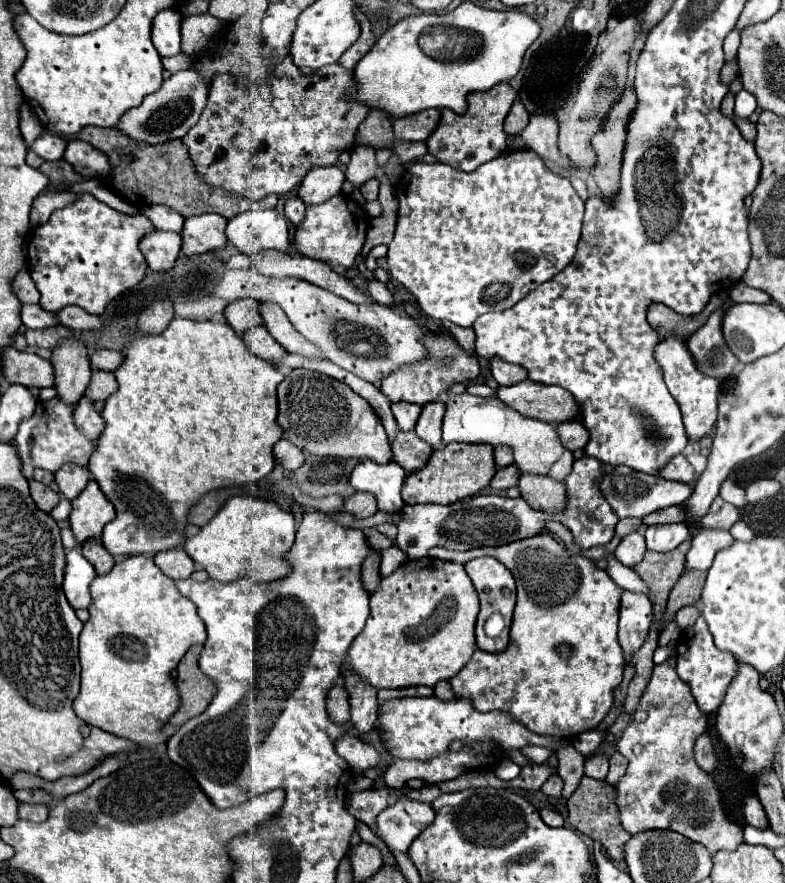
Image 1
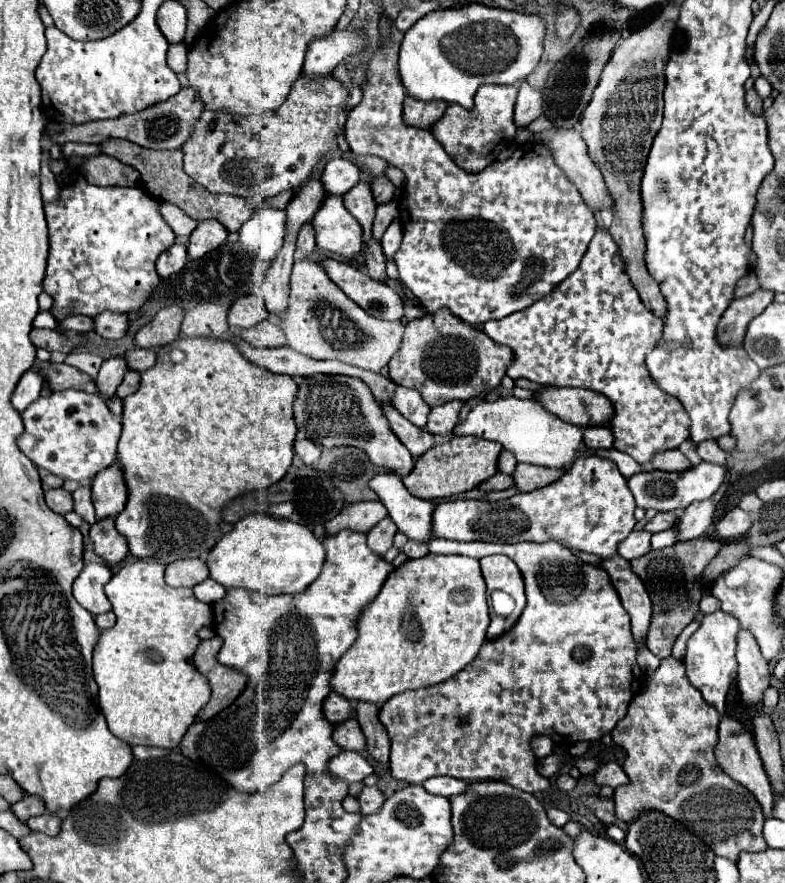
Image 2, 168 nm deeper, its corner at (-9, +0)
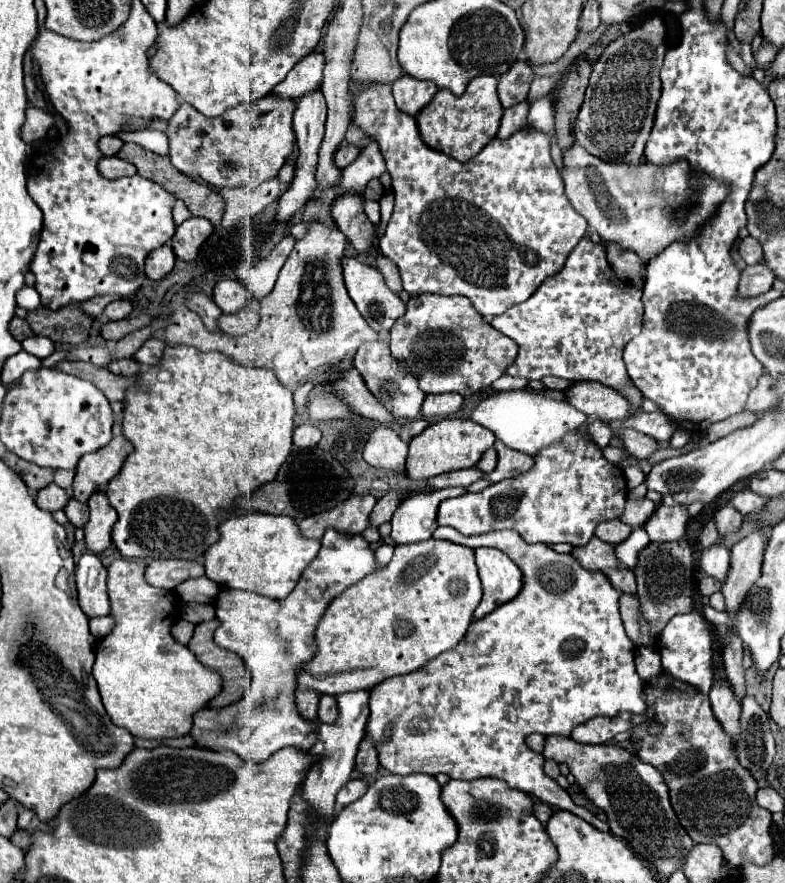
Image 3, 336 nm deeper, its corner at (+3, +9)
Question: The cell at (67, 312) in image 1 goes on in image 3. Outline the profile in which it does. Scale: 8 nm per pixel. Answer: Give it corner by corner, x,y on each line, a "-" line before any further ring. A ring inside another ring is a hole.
114,300
114,302
110,302
110,304
104,308
102,316
104,316
106,320
122,320
122,318
126,318
130,312
132,312
132,304
130,304
128,300

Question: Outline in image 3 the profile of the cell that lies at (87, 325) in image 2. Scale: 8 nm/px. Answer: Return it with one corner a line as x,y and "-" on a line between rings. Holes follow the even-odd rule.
100,296
100,298
92,298
92,300
88,300
88,302
82,304
82,312
88,314
90,318
98,318
98,316
102,314
104,306
106,306
108,302
116,300
116,298
118,298
118,296

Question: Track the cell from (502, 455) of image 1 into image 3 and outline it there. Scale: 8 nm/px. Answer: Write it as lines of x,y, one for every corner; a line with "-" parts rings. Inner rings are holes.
490,448
490,450
486,450
486,454
480,458
480,462
476,464
476,468
480,468
482,472
486,472
486,474
490,474
494,468
496,468
496,448

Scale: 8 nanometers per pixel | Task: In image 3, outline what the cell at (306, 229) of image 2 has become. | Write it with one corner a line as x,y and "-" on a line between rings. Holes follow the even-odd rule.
286,234
284,240
280,240
280,244
272,250
272,254
266,260
256,262
256,264
238,266
238,270
236,270
238,278
250,292
250,300
260,300
262,296
266,296
272,290
272,286
278,278
278,272
284,266
288,254
292,252
294,244
296,244
296,240
290,234

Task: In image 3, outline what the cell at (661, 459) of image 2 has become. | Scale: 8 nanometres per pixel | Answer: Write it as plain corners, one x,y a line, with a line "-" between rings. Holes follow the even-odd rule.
630,428
622,430
622,440
624,440
624,448
636,458
650,458
658,450
658,442
654,438

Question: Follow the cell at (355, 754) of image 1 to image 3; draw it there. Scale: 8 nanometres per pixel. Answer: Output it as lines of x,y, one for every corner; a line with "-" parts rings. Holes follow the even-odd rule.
322,696
320,708
318,708
318,720
322,724
334,724
338,718
338,704
334,696

